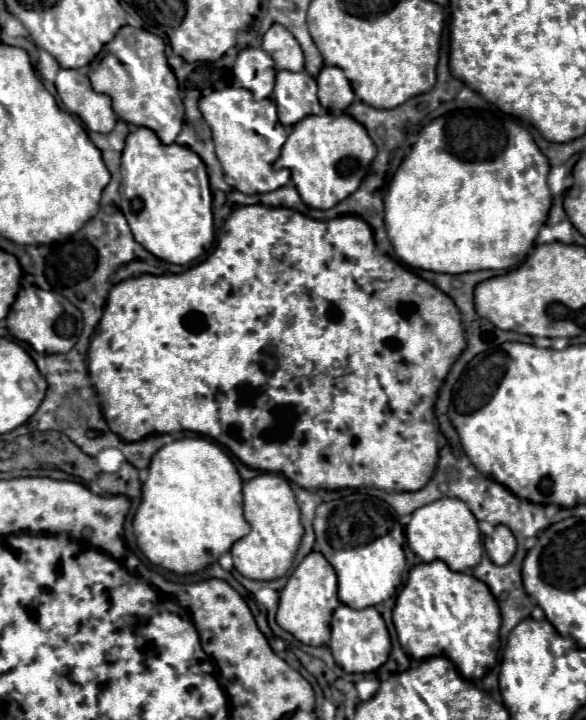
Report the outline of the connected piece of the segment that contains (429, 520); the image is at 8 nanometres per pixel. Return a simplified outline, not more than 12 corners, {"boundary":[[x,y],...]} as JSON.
{"boundary":[[443,497],[411,515],[421,561],[475,567],[481,531],[465,501]]}

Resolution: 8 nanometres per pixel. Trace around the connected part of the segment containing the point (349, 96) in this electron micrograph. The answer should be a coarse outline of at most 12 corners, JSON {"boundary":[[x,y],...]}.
{"boundary":[[325,65],[317,75],[321,107],[345,111],[355,99],[341,69]]}

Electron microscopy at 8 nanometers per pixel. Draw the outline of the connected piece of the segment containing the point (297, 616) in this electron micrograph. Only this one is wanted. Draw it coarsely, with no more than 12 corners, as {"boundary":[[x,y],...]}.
{"boundary":[[311,551],[281,591],[277,625],[325,645],[335,569]]}

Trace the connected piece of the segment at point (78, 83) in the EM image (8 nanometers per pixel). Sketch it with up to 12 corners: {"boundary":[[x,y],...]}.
{"boundary":[[61,69],[55,87],[89,131],[109,133],[111,97],[95,93],[85,71]]}

